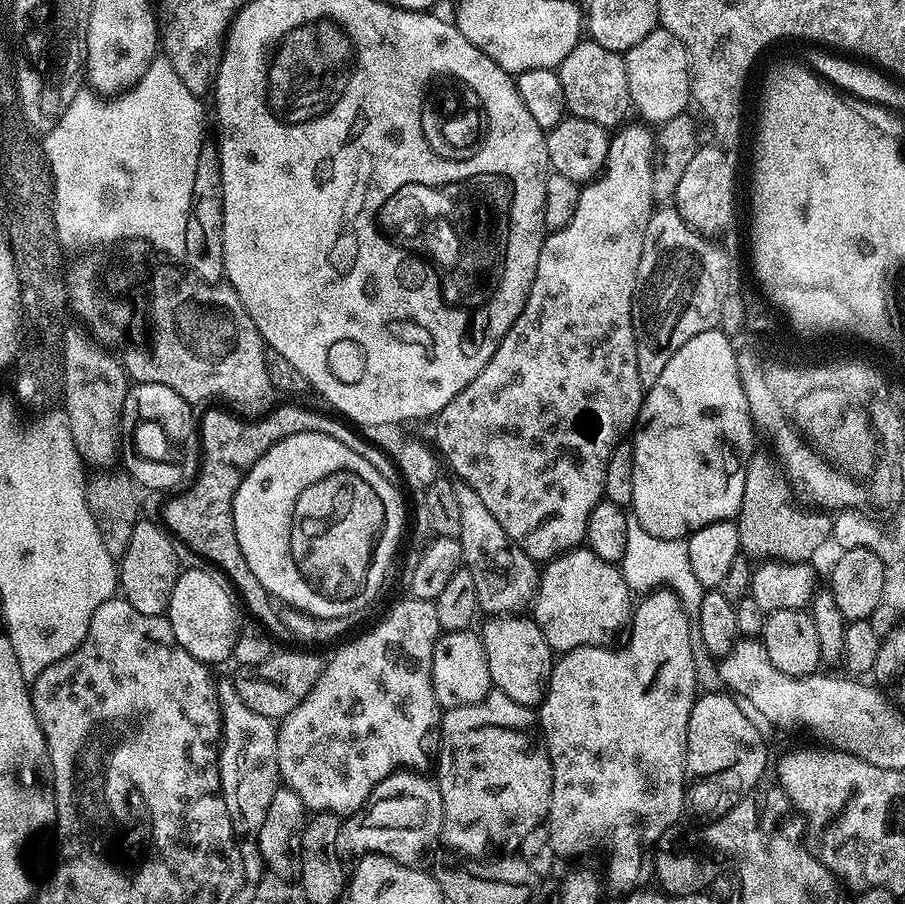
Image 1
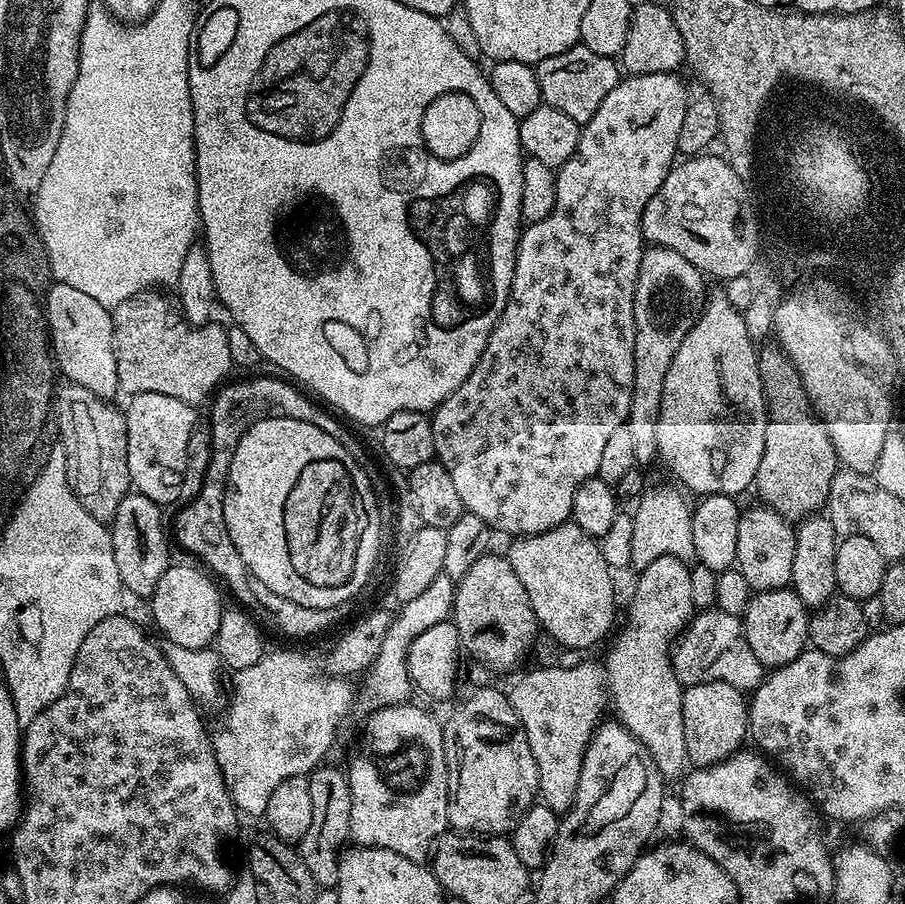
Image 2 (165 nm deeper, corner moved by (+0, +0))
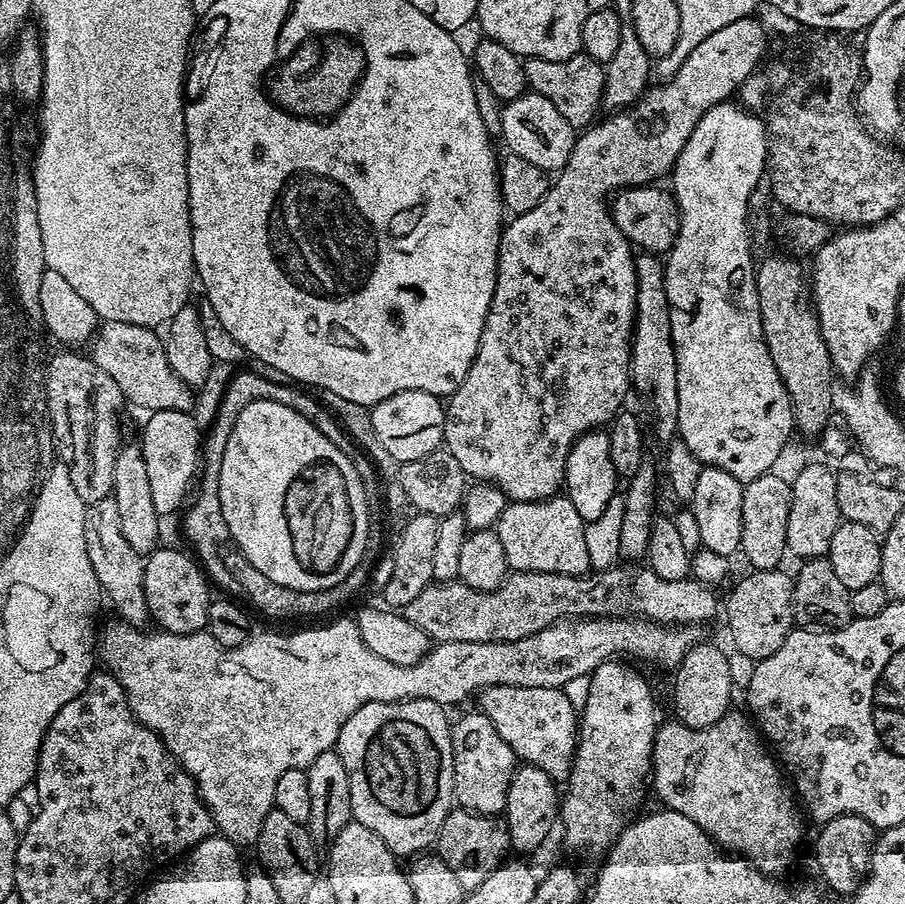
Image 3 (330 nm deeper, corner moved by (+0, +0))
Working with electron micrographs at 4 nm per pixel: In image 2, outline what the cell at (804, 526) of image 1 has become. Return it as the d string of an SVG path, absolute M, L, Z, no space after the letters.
M768 344L756 353L758 374L764 383L764 404L768 408L766 422L766 446L762 450L762 462L758 462L754 492L760 495L759 503L773 508L782 519L799 522L805 516L819 513L828 503L830 482L838 470L836 451L828 433L828 425L812 411L806 390L800 381L798 370L792 365L792 359L785 354L783 347Z

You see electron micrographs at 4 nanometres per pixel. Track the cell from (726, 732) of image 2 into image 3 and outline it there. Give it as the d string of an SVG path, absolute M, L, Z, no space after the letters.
M701 642L688 650L674 670L676 681L672 684L672 708L675 719L691 728L714 726L733 707L734 687L730 678L727 651L716 644Z

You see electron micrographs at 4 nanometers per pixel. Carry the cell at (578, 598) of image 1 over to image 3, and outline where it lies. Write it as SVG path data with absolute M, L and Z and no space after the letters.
M557 494L548 500L509 503L494 531L506 550L506 562L514 572L549 572L550 574L585 575L592 568L586 548L586 521L574 510L567 495Z

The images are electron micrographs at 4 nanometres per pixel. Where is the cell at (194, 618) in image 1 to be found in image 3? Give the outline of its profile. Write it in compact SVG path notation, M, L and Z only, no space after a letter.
M157 547L156 551L151 553L143 561L144 566L144 584L146 602L148 610L153 621L157 620L159 627L166 632L174 634L190 634L191 632L203 632L208 626L208 605L210 595L208 596L209 581L202 571L201 565L187 552L179 552L176 548Z

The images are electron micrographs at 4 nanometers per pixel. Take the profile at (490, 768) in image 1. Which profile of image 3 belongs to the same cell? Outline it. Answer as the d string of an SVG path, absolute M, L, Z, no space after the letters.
M473 710L469 716L462 717L457 724L455 721L451 729L452 757L456 775L455 803L459 807L467 808L469 812L477 812L483 816L503 813L512 775L518 767L514 750L510 750L506 742L502 742L502 734L494 730L494 722L490 722L490 718L486 718L479 710Z

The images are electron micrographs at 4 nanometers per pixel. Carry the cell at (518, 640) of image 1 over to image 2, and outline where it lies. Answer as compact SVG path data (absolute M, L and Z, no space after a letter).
M504 554L483 556L470 566L466 578L456 585L450 620L458 630L461 649L496 672L518 667L538 633L536 615L530 606L530 598L526 598L526 586L518 582L518 574L514 574L514 566L510 566Z

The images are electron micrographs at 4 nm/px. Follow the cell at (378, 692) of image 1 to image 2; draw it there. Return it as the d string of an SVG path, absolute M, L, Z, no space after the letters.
M442 574L434 578L434 582L430 582L430 587L423 594L418 594L418 598L399 605L400 614L398 612L393 617L386 638L382 638L382 650L378 650L378 654L366 669L366 675L363 677L365 678L364 692L372 696L373 705L403 704L411 697L408 695L413 695L412 679L408 673L408 651L414 638L418 638L422 630L430 630L430 626L438 626L438 622L451 617L456 597L456 585L457 581Z

